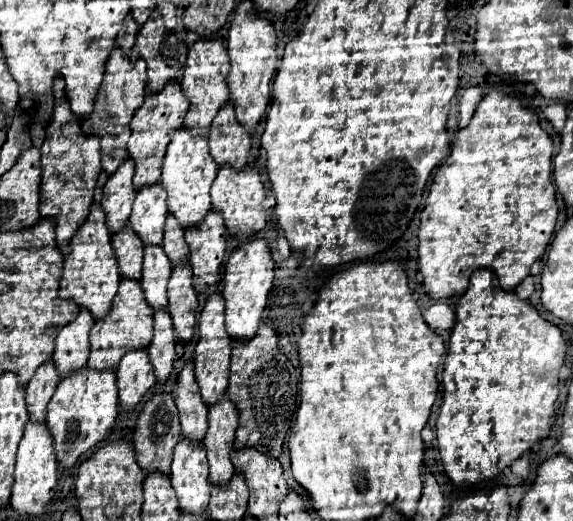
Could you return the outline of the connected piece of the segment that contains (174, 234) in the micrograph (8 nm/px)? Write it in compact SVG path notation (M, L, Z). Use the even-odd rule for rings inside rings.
M168 215L166 217L166 227L164 227L164 251L170 257L172 265L188 259L188 247L184 241L184 229L178 227L178 221Z

